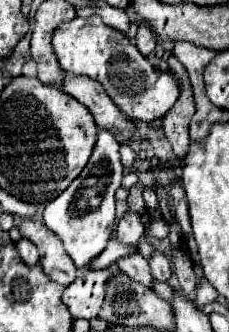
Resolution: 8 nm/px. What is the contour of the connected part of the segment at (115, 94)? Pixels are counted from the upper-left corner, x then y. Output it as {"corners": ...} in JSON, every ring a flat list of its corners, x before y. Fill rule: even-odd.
{"corners":[[76,17,54,31,54,51,60,67,72,75,96,79,104,85,110,99,134,121,154,121,164,117,178,99,178,83,172,73,156,69,132,43,130,39,104,25,98,17]]}

